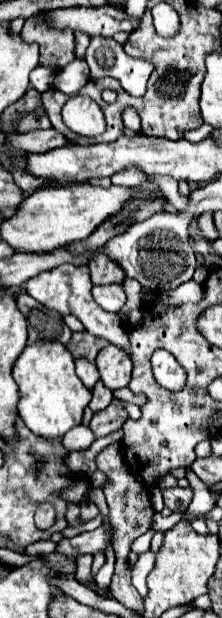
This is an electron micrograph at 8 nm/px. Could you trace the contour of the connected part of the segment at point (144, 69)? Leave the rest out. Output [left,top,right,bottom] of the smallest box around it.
[84,37,154,95]

